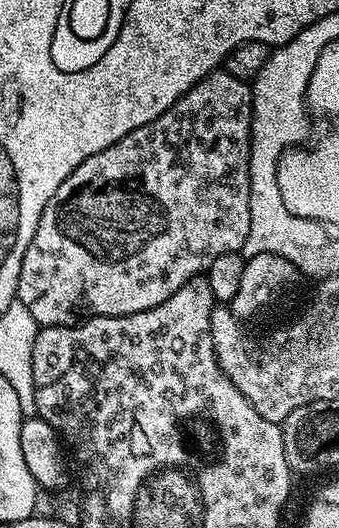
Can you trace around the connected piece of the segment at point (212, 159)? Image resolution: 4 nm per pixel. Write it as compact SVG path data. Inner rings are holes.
M226 70L210 72L204 80L198 80L186 94L169 110L165 110L153 122L125 134L113 146L93 154L93 158L85 158L61 186L57 186L57 194L49 198L45 210L40 214L37 230L33 234L33 242L25 250L25 258L21 262L21 274L17 282L17 299L33 314L33 318L42 327L69 326L84 320L92 320L94 316L124 316L125 314L141 314L141 310L149 310L153 306L161 306L165 298L172 296L185 282L195 276L206 273L213 261L221 258L221 254L239 252L245 238L249 238L249 162L251 161L251 84L241 78L233 78Z

